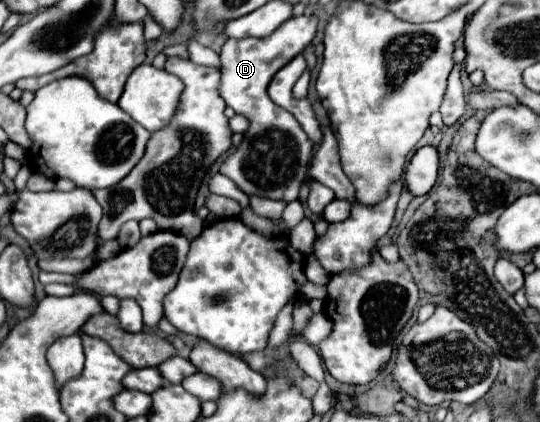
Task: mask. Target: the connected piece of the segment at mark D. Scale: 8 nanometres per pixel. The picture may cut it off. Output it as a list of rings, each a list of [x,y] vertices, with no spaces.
[[[290,17],[272,35],[264,39],[228,39],[222,47],[222,79],[220,97],[238,115],[250,121],[242,143],[220,167],[220,173],[230,177],[238,189],[246,195],[258,195],[268,199],[278,199],[284,203],[296,201],[302,181],[308,177],[308,167],[314,151],[314,143],[302,131],[296,117],[282,107],[278,107],[268,97],[268,85],[272,77],[292,61],[302,49],[314,39],[318,27],[318,17]]]

